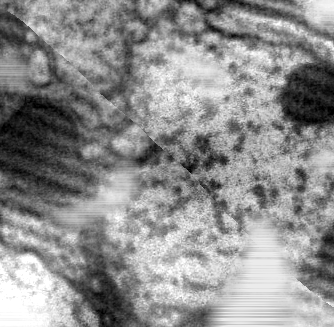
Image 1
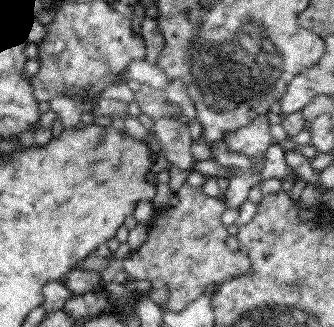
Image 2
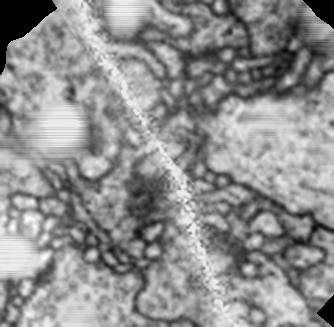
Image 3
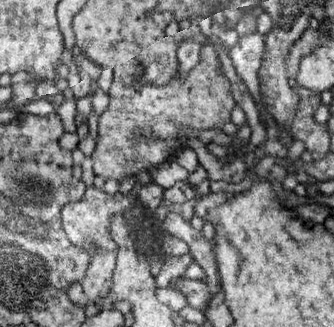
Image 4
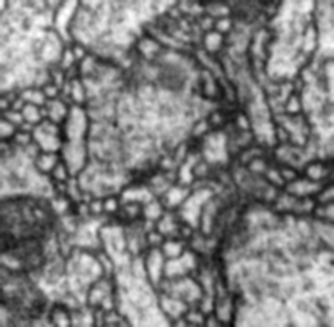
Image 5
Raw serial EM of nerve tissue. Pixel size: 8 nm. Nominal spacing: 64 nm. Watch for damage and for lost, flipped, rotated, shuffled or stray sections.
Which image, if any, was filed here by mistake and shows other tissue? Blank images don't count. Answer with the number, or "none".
1

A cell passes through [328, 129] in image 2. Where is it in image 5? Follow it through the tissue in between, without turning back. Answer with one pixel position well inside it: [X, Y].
[31, 112]

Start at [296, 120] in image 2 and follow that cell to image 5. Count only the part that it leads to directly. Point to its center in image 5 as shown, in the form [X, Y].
[56, 109]

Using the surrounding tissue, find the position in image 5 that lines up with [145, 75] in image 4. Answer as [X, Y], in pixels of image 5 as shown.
[118, 87]

